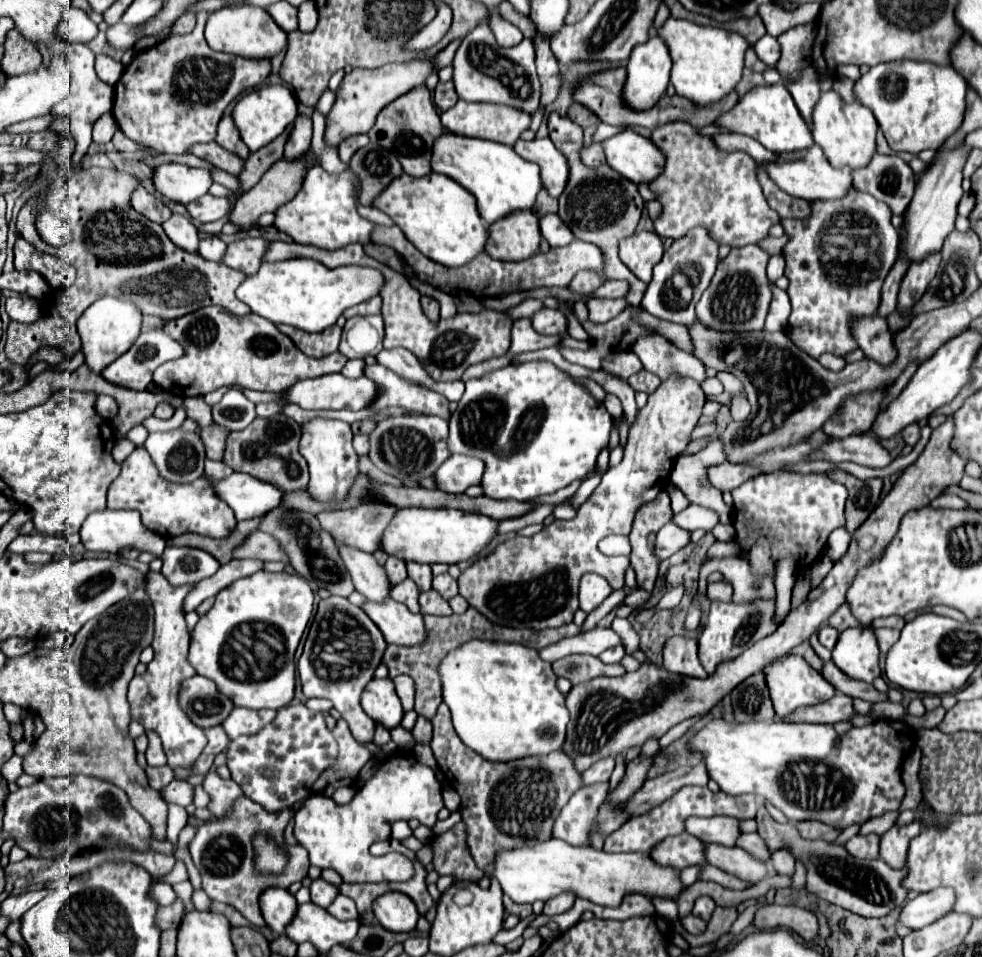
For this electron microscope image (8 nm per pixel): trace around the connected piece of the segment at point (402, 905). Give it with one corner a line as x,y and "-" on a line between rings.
386,893
376,899
374,905
376,921
392,933
410,933
416,929
420,919
416,903
404,893

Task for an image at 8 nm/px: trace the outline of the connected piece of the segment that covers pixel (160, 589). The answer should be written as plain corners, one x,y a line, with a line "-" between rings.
150,571
146,575
146,587
144,587
144,591
150,597
152,607
154,607
154,641
152,641
154,659
148,663
146,673
134,675
134,679
130,681
130,687
128,687
128,703
130,703
130,715
132,715
132,719
140,721
146,731
154,731
162,739
162,747
164,747
164,753
168,757
168,765
170,767
188,767
188,765
192,765
198,759
198,755
202,753
204,745
206,745
204,729
200,729
198,725
194,725
190,721
190,717
180,707
182,681
186,681
188,677
196,675
196,671
192,669
192,665
188,665
188,659
186,659
186,655
188,655
188,643
190,643
190,631
188,631
188,625
186,625
184,599
188,597
188,593
192,589
194,589
194,583
186,583
186,585
174,587
172,583
164,581
164,575
162,573
152,573

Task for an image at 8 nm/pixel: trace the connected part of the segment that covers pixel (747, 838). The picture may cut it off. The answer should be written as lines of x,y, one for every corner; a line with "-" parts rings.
742,833
736,841
738,847
746,849
748,853
752,853
754,857
760,857
762,861
770,861
770,853
768,853
768,847
764,845
762,837
758,833

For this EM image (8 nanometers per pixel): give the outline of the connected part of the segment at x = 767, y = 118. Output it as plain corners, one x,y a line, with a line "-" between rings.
776,83
772,87
766,85
766,87
750,89
736,103
736,109
732,109
732,113
726,113
724,117
720,117
718,125
728,127
734,133
748,135
774,153
794,153
794,151
804,151
804,149
812,147
808,123
804,121
804,117
796,109
788,89
784,89
782,83

